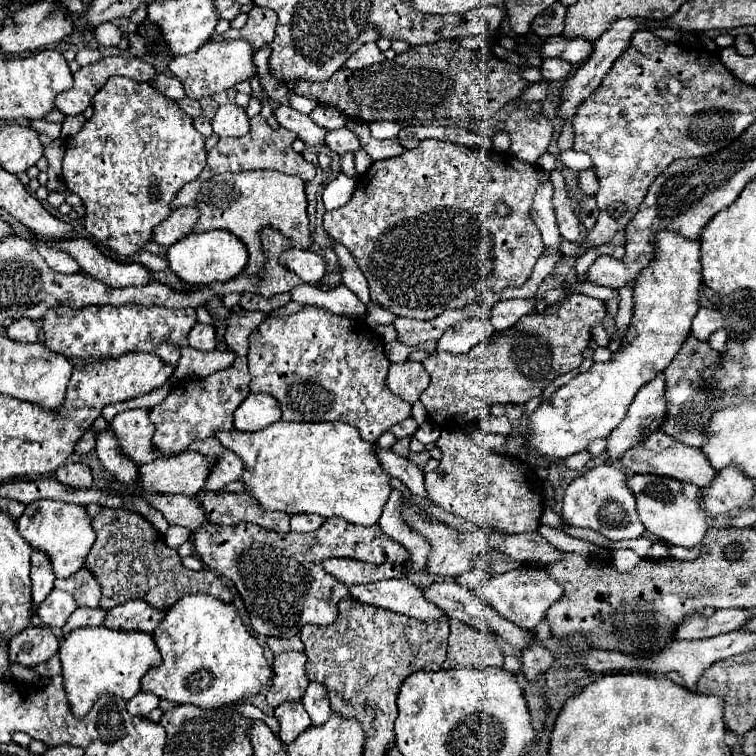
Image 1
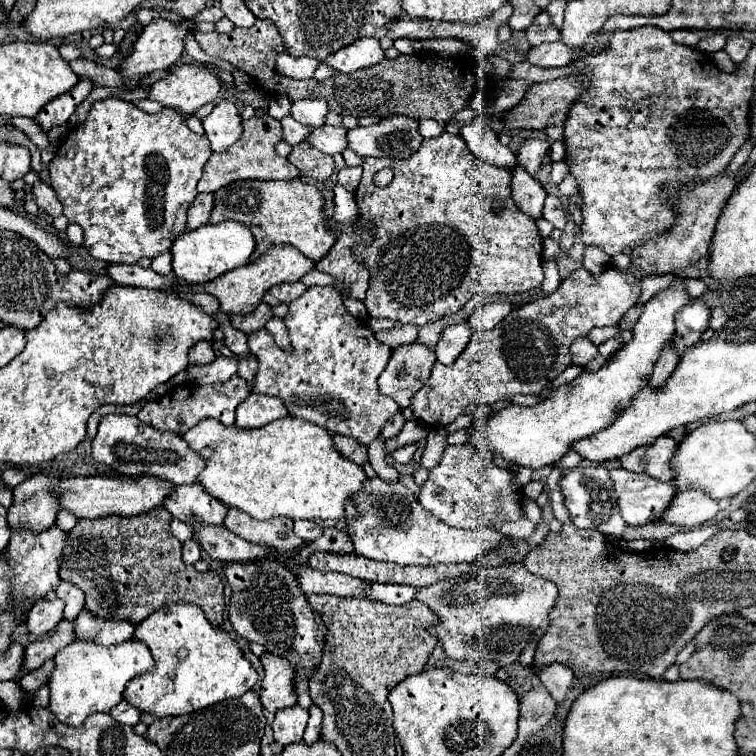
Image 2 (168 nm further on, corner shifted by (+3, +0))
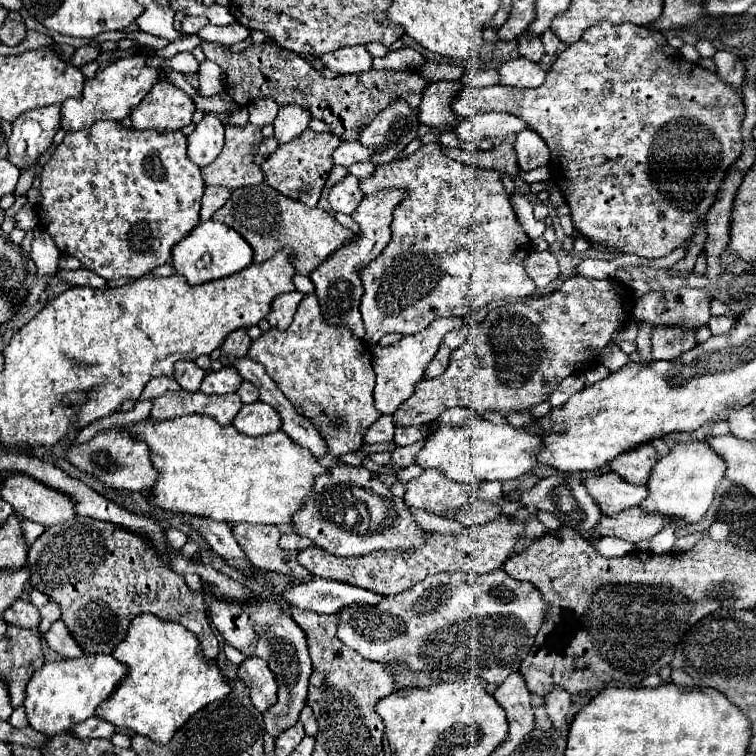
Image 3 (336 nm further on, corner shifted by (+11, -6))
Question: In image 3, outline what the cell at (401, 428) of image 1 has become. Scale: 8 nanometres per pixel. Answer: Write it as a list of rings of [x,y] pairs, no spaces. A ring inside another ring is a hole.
[[[382,415],[364,435],[364,443],[374,445],[374,443],[384,443],[384,441],[392,441],[394,437],[394,423],[390,415]]]

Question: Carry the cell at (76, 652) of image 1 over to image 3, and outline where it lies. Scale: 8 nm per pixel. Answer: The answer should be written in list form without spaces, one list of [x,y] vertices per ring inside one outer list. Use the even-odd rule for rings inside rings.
[[[104,653],[44,663],[42,669],[38,669],[32,675],[26,687],[24,707],[30,727],[50,737],[66,733],[68,729],[72,729],[72,725],[78,725],[80,721],[86,721],[92,715],[96,715],[98,705],[112,695],[112,691],[126,677],[126,673],[128,673],[126,665],[116,661],[112,655]]]

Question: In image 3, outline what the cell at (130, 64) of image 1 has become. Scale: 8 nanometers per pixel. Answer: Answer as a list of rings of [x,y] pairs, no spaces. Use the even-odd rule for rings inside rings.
[[[50,105],[44,109],[22,113],[12,123],[12,135],[8,139],[10,149],[8,159],[18,169],[34,165],[38,155],[50,147],[52,137],[56,135],[58,129],[60,129],[60,105]]]

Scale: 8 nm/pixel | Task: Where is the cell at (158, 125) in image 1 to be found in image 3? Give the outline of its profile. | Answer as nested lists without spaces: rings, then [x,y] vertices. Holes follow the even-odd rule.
[[[96,121],[96,125],[92,125],[92,129],[84,129],[80,133],[66,133],[64,141],[56,147],[52,159],[44,165],[40,177],[42,177],[42,183],[40,183],[42,203],[38,205],[40,225],[54,237],[58,249],[62,253],[76,257],[86,269],[94,271],[96,275],[100,275],[104,279],[120,279],[126,275],[142,277],[150,269],[168,263],[174,243],[178,243],[182,237],[186,237],[198,225],[198,211],[200,211],[200,199],[204,195],[204,183],[200,177],[200,167],[196,163],[192,163],[188,157],[188,137],[182,131],[154,133],[150,129],[138,131],[132,127],[124,127],[120,121]]]

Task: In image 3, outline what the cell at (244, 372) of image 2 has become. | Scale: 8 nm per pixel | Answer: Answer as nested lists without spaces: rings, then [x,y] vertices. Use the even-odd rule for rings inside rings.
[[[242,381],[240,389],[238,389],[238,395],[240,395],[242,403],[250,403],[250,401],[254,403],[254,401],[258,401],[258,389],[250,381]]]

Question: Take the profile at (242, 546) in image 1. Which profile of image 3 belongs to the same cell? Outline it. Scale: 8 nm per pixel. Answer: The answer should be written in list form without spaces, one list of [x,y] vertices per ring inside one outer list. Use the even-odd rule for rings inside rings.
[[[258,595],[256,605],[232,605],[232,601],[214,601],[208,607],[208,617],[226,643],[242,651],[246,657],[260,657],[270,663],[270,669],[276,675],[278,683],[278,701],[264,715],[266,731],[276,737],[286,727],[292,727],[298,721],[302,707],[306,705],[308,679],[312,675],[312,661],[308,653],[308,641],[300,625],[294,623],[292,615],[282,611],[280,603],[272,597]]]

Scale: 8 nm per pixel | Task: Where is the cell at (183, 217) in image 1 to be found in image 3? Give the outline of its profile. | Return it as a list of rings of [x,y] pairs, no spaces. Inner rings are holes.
[[[206,187],[206,193],[202,197],[202,209],[200,209],[200,223],[208,221],[216,209],[220,209],[226,199],[230,197],[230,189],[226,187]]]

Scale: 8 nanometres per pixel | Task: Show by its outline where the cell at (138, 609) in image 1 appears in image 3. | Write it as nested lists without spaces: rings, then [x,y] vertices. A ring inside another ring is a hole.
[[[56,621],[52,623],[50,631],[44,635],[48,645],[60,655],[60,657],[66,657],[66,659],[76,659],[76,657],[82,657],[84,651],[80,649],[80,645],[76,645],[76,639],[68,633],[68,625],[64,625],[62,621]]]

